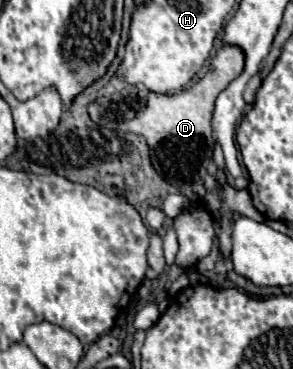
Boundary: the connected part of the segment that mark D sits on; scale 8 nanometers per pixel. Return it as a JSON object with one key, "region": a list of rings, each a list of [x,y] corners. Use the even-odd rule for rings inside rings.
{"region":[[[224,45],[218,49],[218,53],[212,57],[208,73],[194,83],[190,89],[184,89],[174,95],[156,95],[148,89],[140,87],[134,93],[128,89],[122,93],[114,93],[110,97],[100,97],[94,103],[88,105],[90,119],[100,125],[114,131],[124,133],[136,133],[142,135],[148,141],[150,157],[154,163],[154,169],[158,169],[158,175],[164,177],[170,185],[174,185],[182,195],[188,199],[202,199],[206,193],[206,169],[212,161],[212,111],[214,101],[220,91],[226,89],[230,81],[234,81],[244,69],[244,55],[240,49],[232,45]]]}

